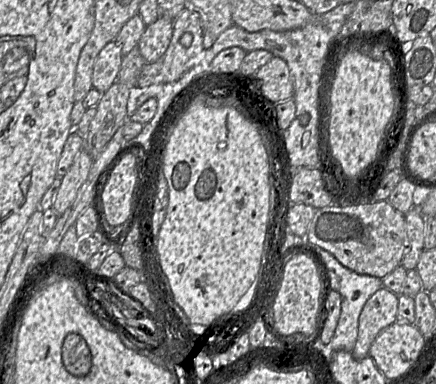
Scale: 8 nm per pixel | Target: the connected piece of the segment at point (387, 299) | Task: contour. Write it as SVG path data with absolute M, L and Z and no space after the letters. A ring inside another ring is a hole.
M382 287L367 300L359 316L358 337L352 350L355 359L368 357L378 333L396 321L398 298L398 295Z

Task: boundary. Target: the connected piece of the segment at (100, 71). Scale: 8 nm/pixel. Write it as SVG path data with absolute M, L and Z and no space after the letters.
M110 41L102 48L93 67L94 88L100 92L106 92L117 81L122 58L121 48L116 41Z

